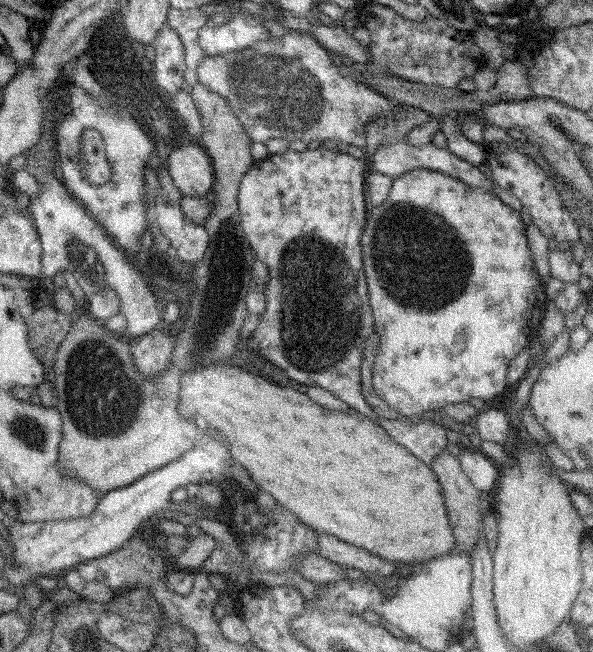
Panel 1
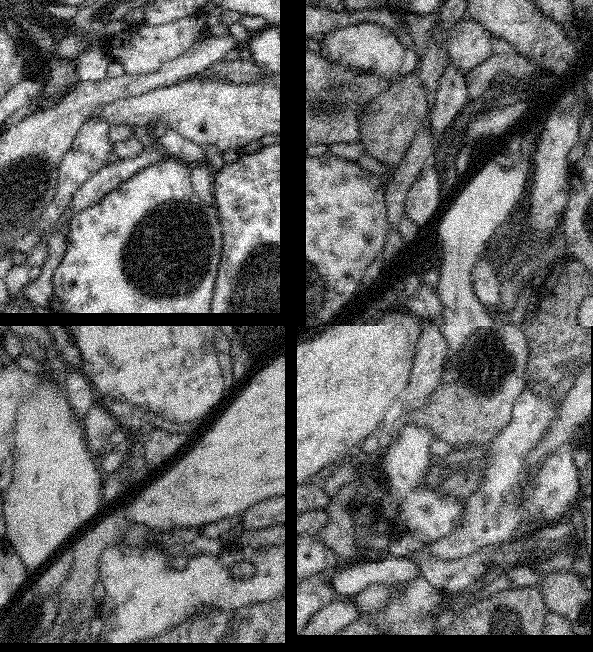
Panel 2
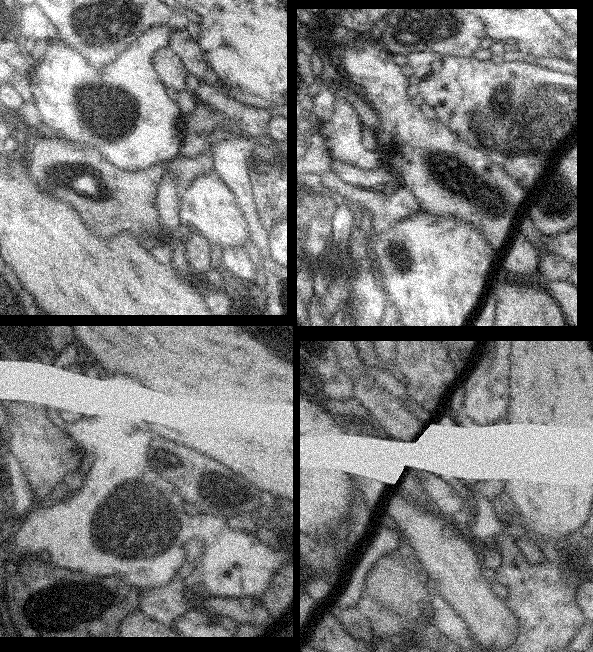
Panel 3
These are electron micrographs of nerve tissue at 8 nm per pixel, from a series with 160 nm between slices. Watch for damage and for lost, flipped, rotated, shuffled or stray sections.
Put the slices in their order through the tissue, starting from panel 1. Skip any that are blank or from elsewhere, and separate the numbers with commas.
1, 2, 3

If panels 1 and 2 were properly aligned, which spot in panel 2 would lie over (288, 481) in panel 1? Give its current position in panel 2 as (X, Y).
(279, 458)

